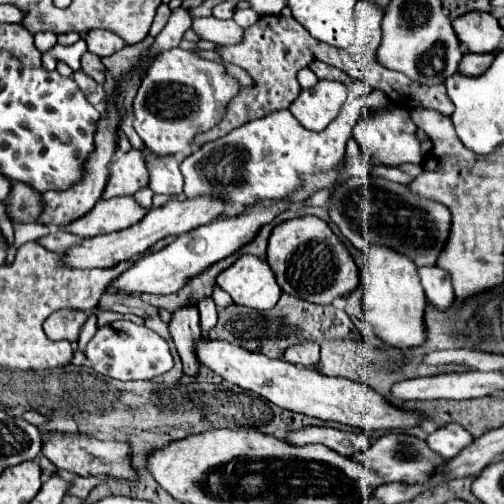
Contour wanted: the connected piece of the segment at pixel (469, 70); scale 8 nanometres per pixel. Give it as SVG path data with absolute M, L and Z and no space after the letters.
M496 52L490 54L464 54L464 58L460 60L460 72L466 76L480 76L482 72L486 72L492 64L492 60L496 58Z

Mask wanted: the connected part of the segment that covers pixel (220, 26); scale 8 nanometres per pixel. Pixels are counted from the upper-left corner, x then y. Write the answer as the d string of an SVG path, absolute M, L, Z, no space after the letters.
M196 18L192 22L192 28L210 42L216 44L240 44L244 40L244 28L240 28L234 20L216 20L210 18Z

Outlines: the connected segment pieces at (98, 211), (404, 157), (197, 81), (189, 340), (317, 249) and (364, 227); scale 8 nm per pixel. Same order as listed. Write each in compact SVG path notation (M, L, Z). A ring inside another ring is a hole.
M120 196L112 200L100 200L92 212L88 212L88 216L82 216L76 220L76 224L68 224L66 230L82 238L108 234L138 224L146 214L148 210L142 208L134 196Z
M404 108L382 110L370 118L360 120L354 126L354 136L362 146L362 158L366 158L372 166L402 166L402 164L420 164L424 160L424 152L420 148L420 140L416 138L416 124L412 124L408 112Z
M172 48L156 56L142 80L134 100L134 128L154 154L190 156L194 152L194 138L220 124L230 100L240 90L242 84L226 72L224 64Z
M182 308L172 314L170 334L176 344L176 350L182 358L182 372L188 376L198 376L198 356L196 356L196 340L200 340L200 320L198 308Z
M314 216L292 218L278 224L270 234L266 260L286 294L312 304L328 304L338 296L348 296L348 292L360 284L358 266L346 246L324 220Z
M376 176L376 180L350 178L332 188L328 200L328 214L332 224L336 224L338 230L362 254L368 254L372 244L380 244L408 256L418 268L436 266L436 260L448 242L452 224L450 210L444 204L416 196L404 184L396 184L382 176ZM376 218L378 218L378 236L376 236Z

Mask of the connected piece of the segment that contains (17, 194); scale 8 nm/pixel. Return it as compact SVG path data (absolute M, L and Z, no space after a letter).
M12 184L6 214L12 222L34 222L40 216L40 194L26 184Z

